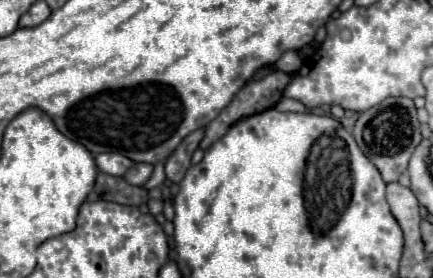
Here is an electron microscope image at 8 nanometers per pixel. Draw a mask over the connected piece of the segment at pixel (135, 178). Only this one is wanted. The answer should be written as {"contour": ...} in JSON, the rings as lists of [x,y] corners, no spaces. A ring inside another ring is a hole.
{"contour":[[[134,164],[126,174],[124,174],[124,180],[128,184],[134,184],[134,186],[144,186],[146,180],[150,178],[152,174],[152,166],[150,164]]]}

